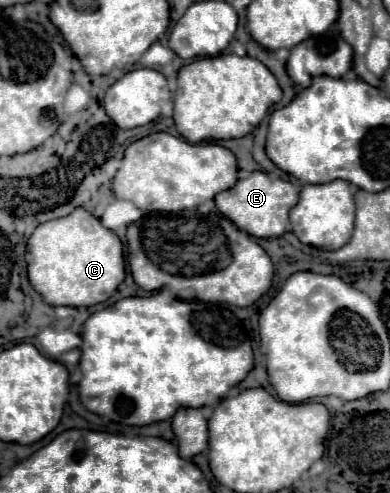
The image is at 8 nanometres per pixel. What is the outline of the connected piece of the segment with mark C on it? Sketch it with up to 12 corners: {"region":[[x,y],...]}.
{"region":[[83,207],[41,223],[25,259],[49,305],[103,303],[119,237]]}

